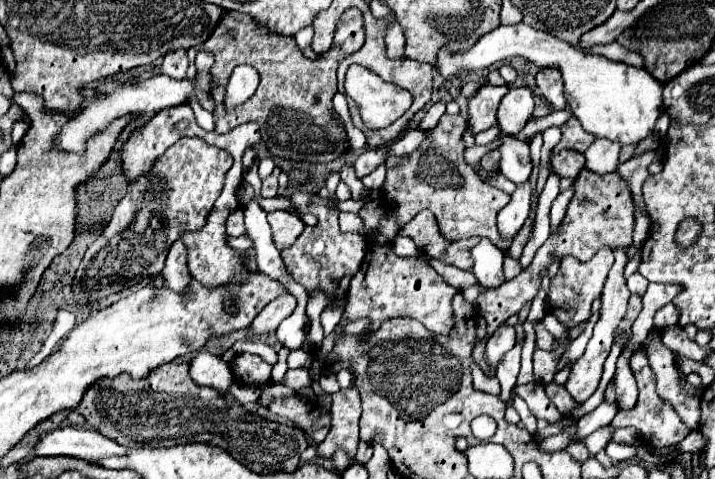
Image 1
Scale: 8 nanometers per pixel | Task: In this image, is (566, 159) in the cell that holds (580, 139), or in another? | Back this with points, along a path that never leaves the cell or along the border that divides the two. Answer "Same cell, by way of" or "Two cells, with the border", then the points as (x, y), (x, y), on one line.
Two cells, with the border (551, 161), (555, 154), (558, 154), (559, 152), (561, 152), (561, 150), (564, 149), (584, 153)

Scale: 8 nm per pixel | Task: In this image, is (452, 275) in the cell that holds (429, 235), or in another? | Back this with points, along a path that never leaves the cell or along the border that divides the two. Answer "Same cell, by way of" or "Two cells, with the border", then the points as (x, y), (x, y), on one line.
Two cells, with the border (427, 259), (440, 260), (445, 264), (463, 270), (471, 269)

